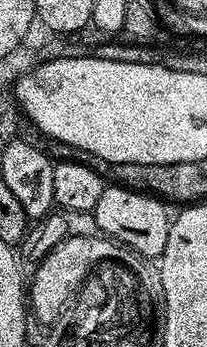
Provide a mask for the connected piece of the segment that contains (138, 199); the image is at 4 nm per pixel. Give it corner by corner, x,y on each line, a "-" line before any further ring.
109,185
106,186
103,197
99,197
99,205
95,205
92,213
102,236
132,249
136,254
138,251
139,254
156,260
167,245
171,211
156,195
145,195
130,187

